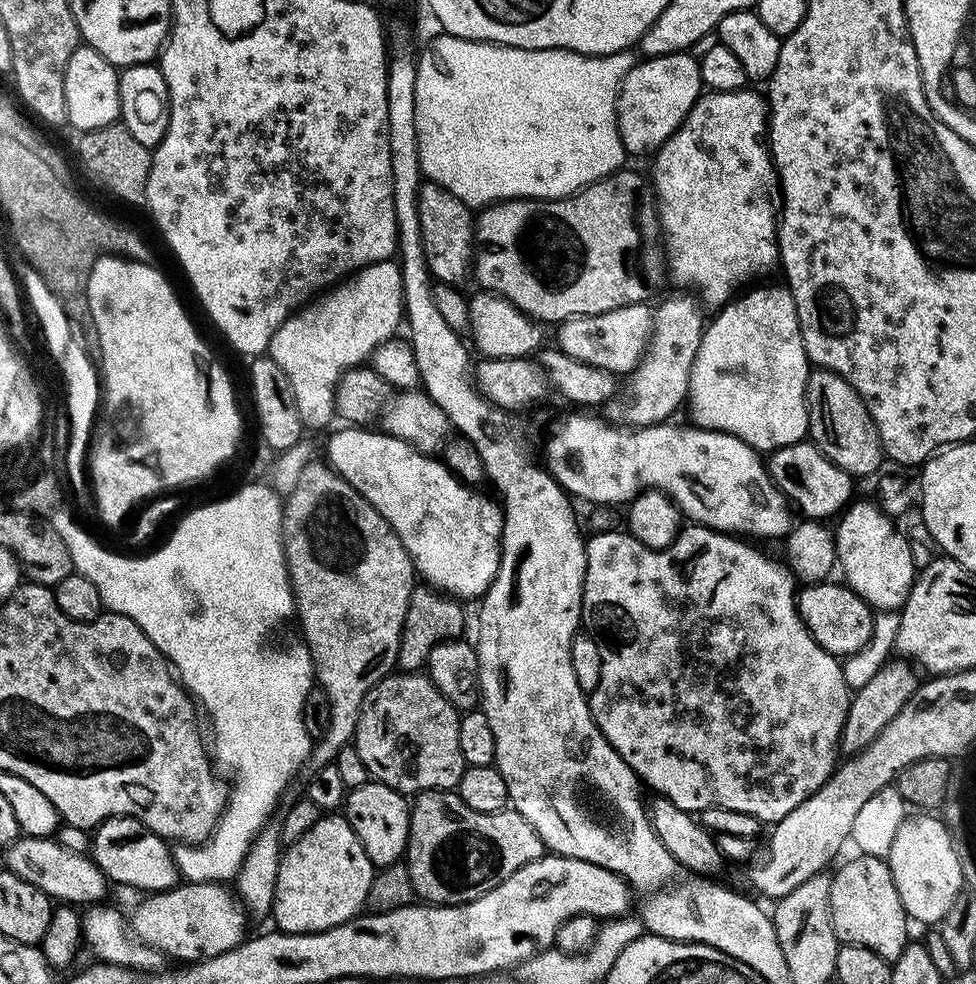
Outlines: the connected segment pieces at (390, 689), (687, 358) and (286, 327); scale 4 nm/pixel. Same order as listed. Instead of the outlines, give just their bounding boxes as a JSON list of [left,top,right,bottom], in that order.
[[354,674,466,794],[603,296,706,428],[267,260,403,429]]

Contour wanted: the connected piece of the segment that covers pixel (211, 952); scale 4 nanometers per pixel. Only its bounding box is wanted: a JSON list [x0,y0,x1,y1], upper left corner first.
[130,882,247,962]

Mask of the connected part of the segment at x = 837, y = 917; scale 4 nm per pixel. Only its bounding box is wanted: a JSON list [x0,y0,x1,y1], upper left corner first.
[828,854,910,962]

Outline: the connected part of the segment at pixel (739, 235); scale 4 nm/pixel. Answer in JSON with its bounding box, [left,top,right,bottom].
[652,86,780,310]

